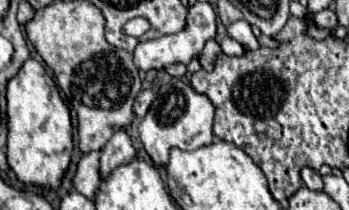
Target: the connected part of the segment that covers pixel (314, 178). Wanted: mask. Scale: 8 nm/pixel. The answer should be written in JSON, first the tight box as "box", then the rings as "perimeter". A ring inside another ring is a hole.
{"box":[302,168,322,190],"perimeter":[[[302,168],[302,182],[306,188],[310,190],[322,190],[322,176],[318,174],[318,170],[312,168]]]}

